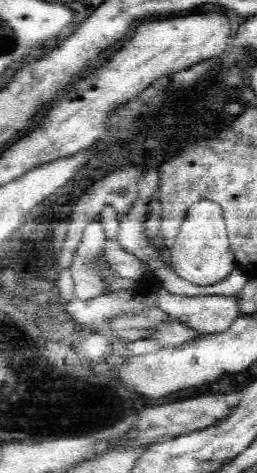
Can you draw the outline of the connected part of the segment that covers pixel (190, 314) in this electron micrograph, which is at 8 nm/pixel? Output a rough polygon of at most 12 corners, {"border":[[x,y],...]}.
{"border":[[159,287],[175,322],[217,334],[240,316],[237,295],[181,296]]}

